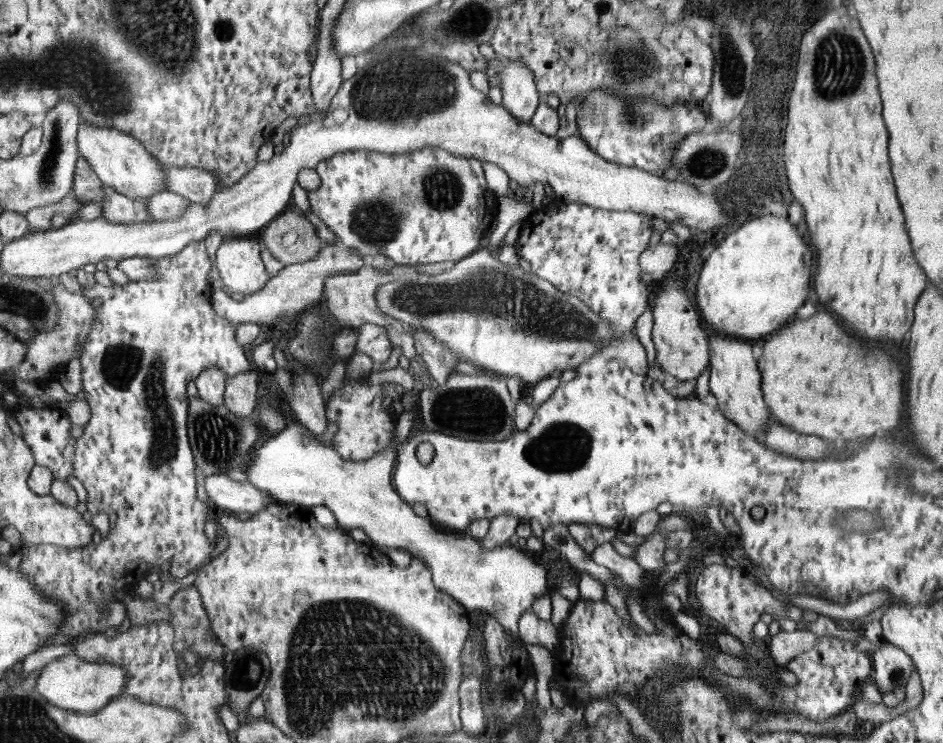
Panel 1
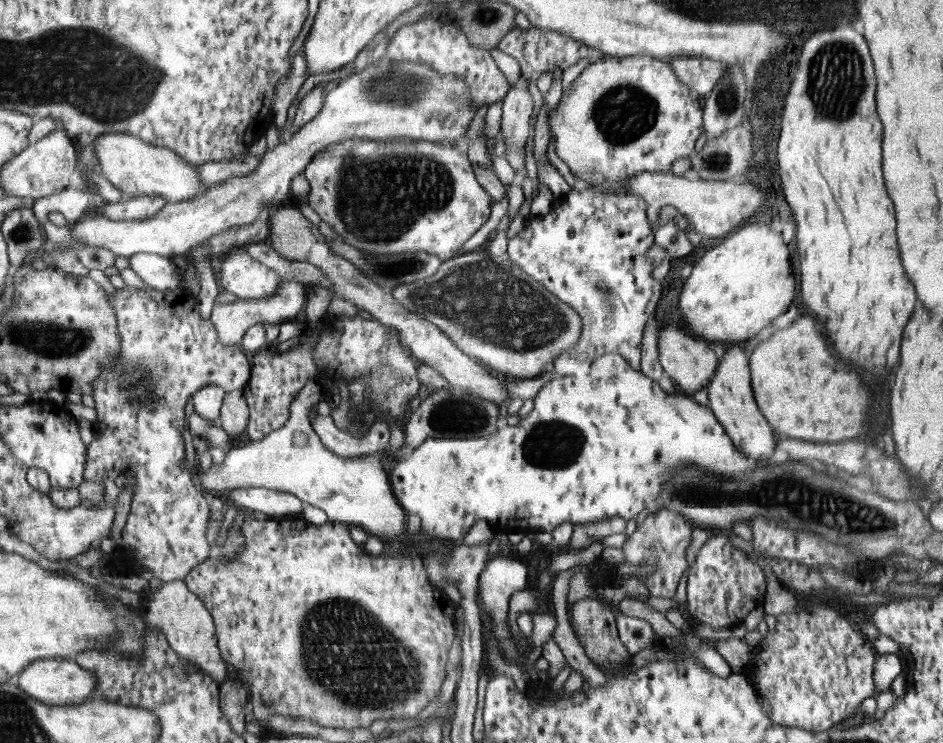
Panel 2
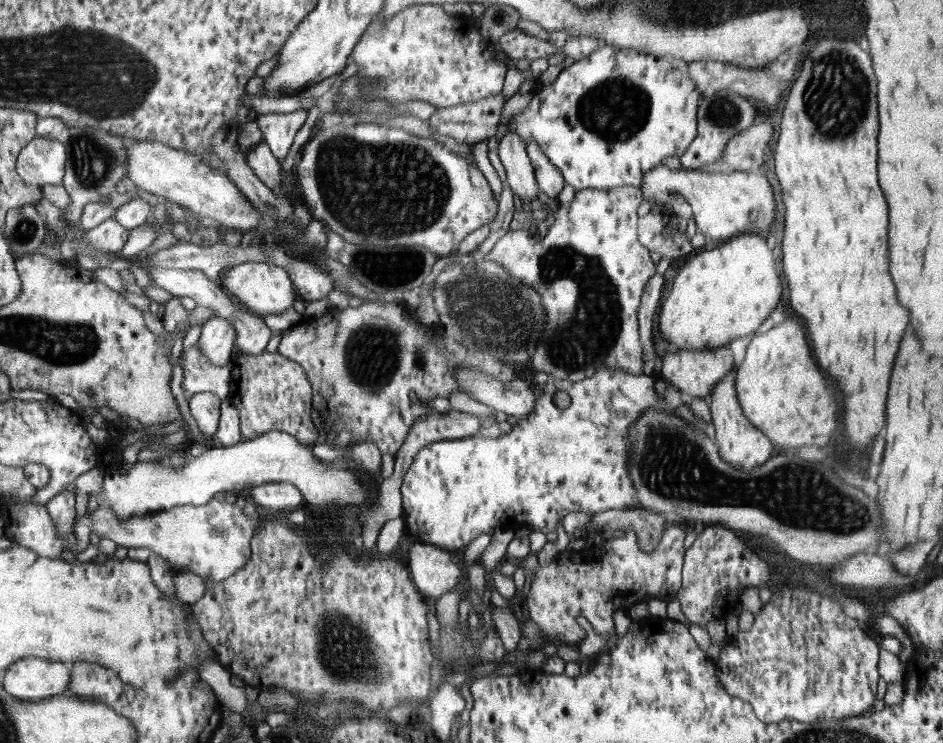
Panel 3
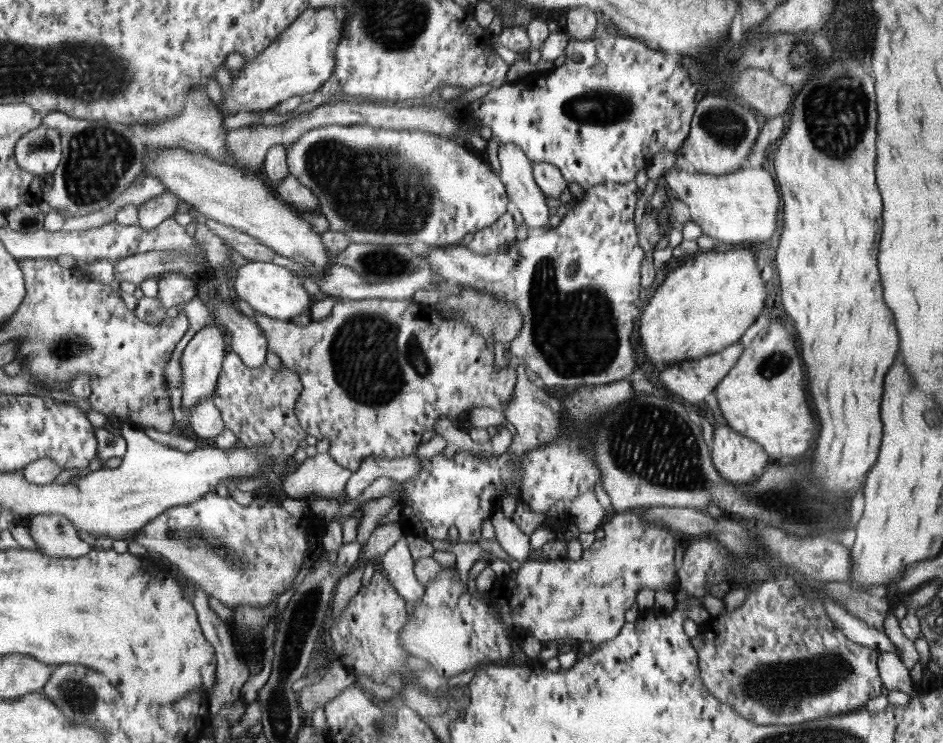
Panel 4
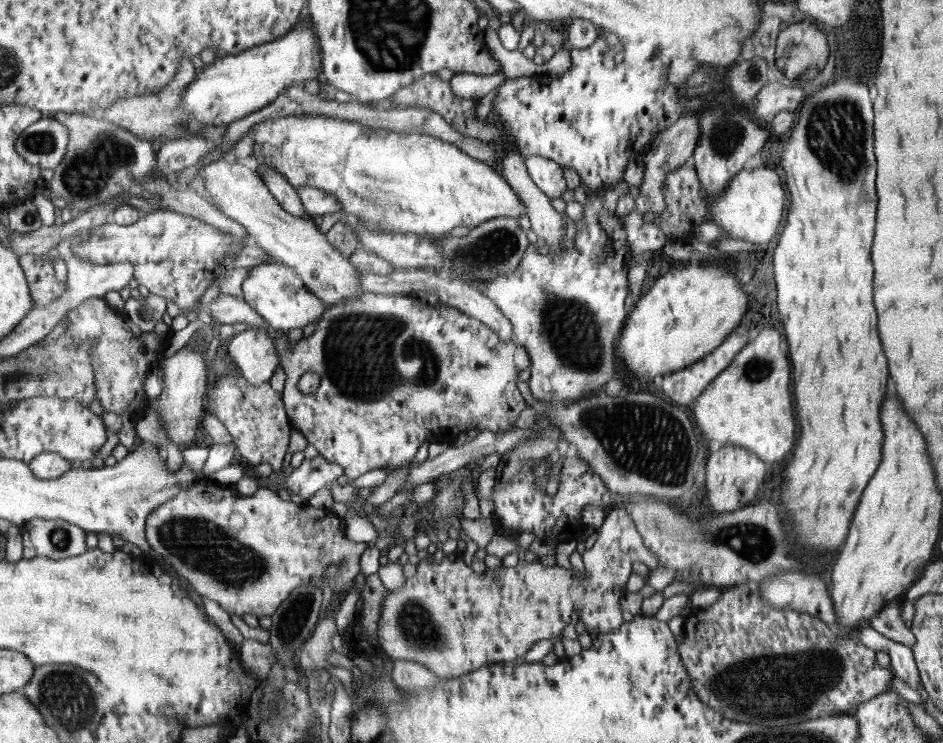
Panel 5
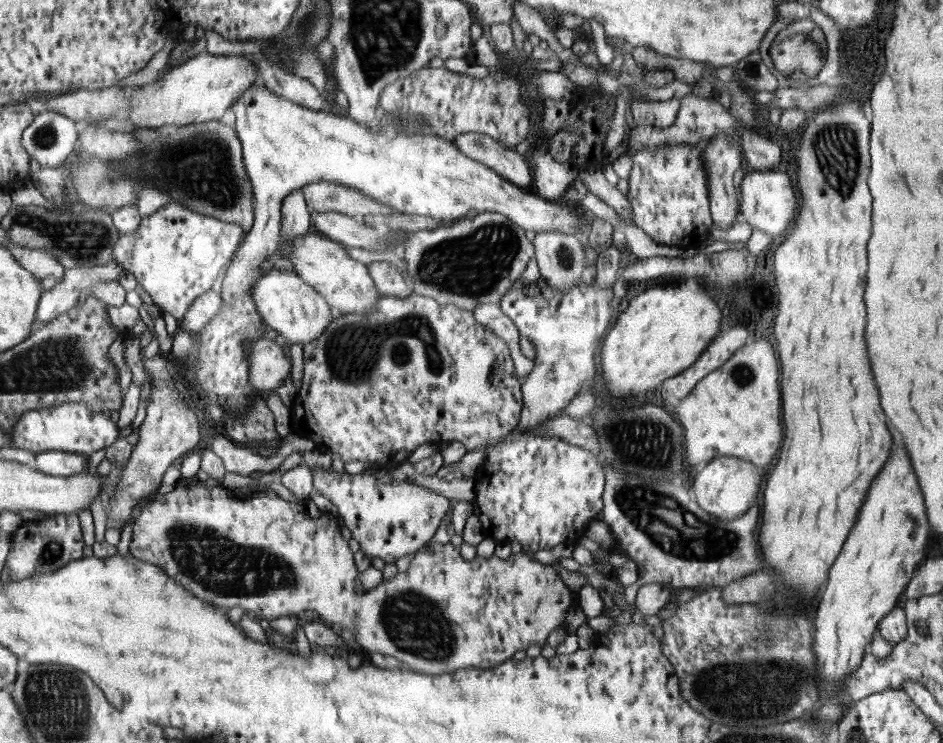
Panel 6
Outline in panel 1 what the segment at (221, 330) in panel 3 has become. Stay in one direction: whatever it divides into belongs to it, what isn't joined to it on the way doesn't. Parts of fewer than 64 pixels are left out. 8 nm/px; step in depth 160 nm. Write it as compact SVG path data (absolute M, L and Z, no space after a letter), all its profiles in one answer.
M336 240L334 244L325 244L313 260L308 260L301 265L286 265L271 279L267 287L244 296L242 302L231 299L229 290L224 288L220 271L212 268L212 276L208 276L208 280L212 280L212 288L216 288L216 292L212 292L211 302L214 305L216 300L216 312L224 316L224 320L232 320L234 327L244 323L271 325L281 318L293 321L306 308L318 304L320 298L324 296L324 281L328 277L356 273L364 266L363 257L358 252L346 247L340 240Z

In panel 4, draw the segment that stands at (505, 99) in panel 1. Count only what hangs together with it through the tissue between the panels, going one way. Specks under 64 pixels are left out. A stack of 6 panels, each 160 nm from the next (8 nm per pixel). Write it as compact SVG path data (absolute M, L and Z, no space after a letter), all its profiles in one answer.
M501 144L498 151L498 160L501 164L500 178L506 185L507 195L522 213L523 222L527 224L529 230L533 232L549 228L550 210L546 205L548 198L533 177L533 162L527 156L527 153L515 144Z

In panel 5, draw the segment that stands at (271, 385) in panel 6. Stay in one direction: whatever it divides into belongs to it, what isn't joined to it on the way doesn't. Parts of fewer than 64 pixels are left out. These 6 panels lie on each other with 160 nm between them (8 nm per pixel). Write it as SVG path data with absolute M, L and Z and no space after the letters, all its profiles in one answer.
M263 328L238 333L229 341L227 352L252 386L270 383L282 366L275 341Z

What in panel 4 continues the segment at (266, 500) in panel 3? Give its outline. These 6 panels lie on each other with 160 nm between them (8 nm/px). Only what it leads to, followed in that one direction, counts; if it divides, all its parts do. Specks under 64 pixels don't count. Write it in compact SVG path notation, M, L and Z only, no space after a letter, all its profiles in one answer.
M317 453L292 468L290 476L281 484L283 494L296 499L306 499L308 494L313 498L341 499L345 496L344 487L352 473L339 465L330 453Z

